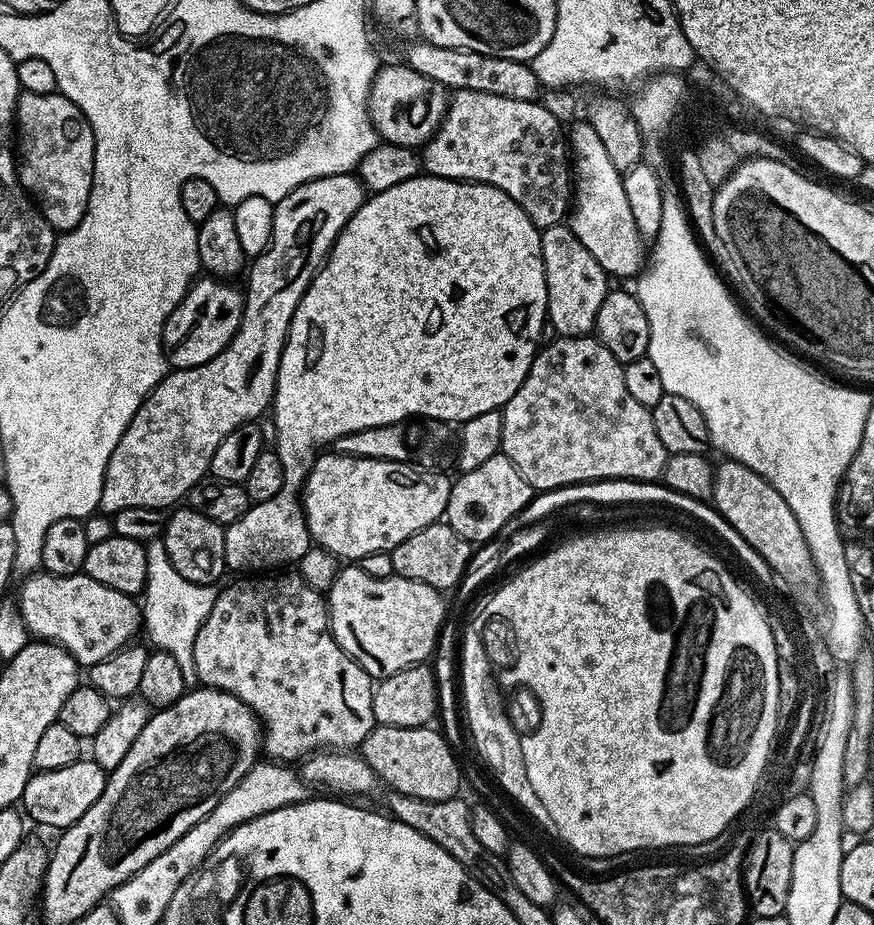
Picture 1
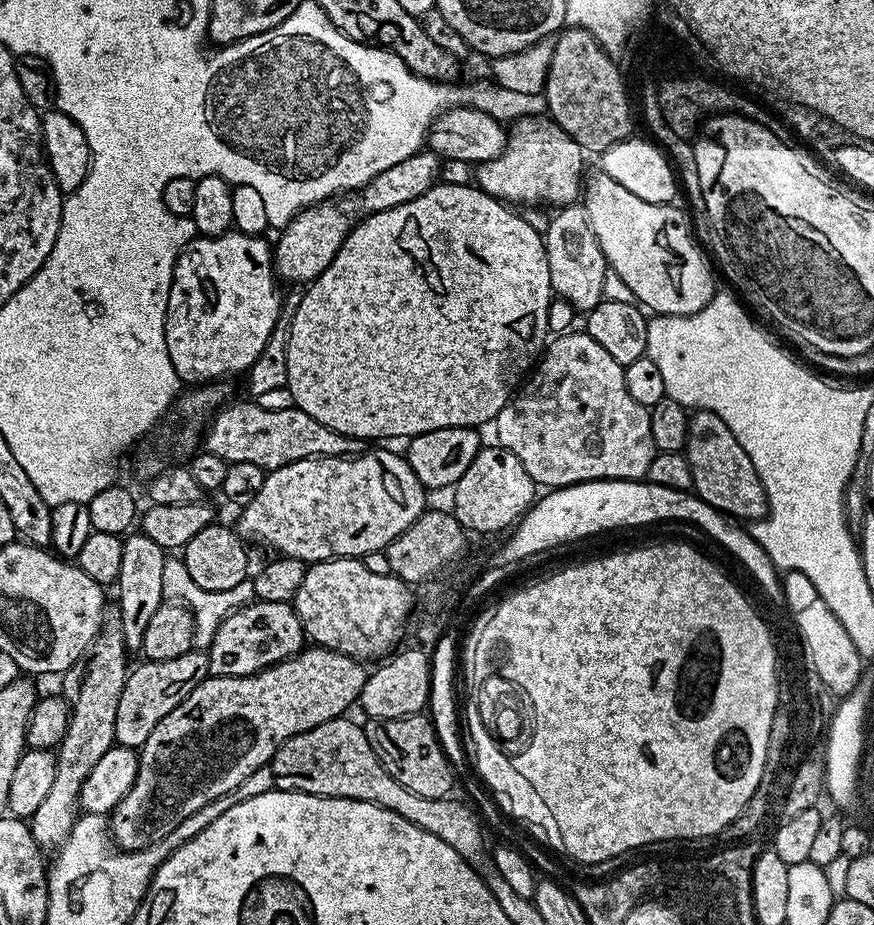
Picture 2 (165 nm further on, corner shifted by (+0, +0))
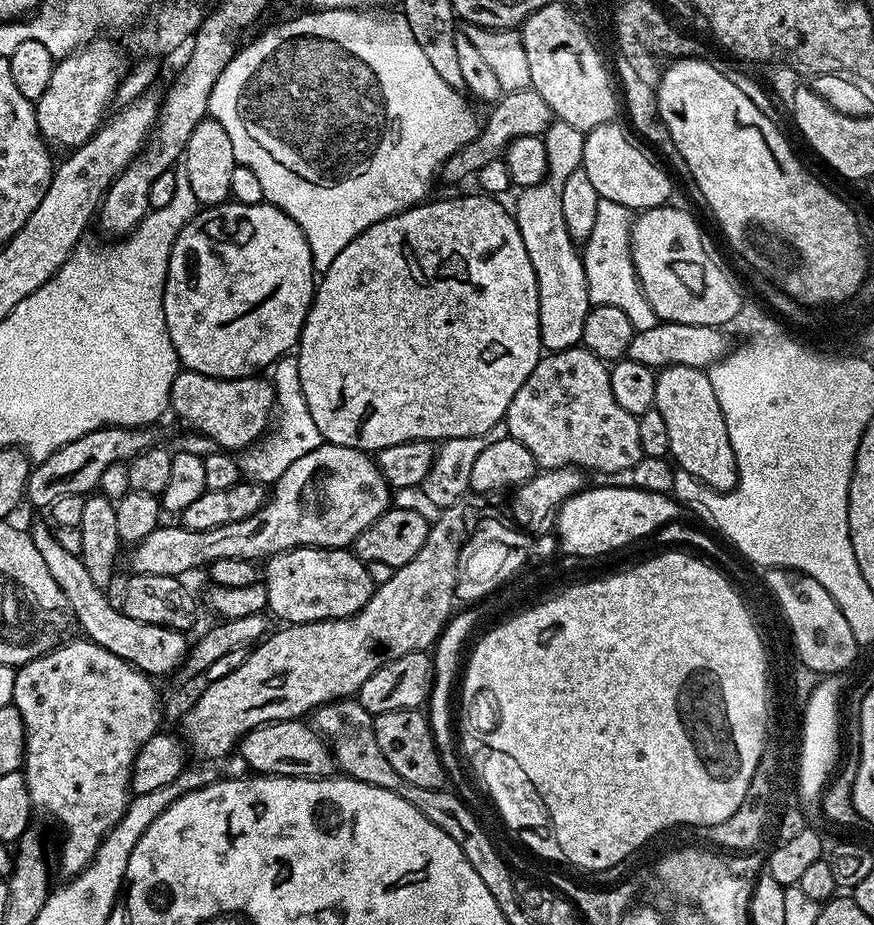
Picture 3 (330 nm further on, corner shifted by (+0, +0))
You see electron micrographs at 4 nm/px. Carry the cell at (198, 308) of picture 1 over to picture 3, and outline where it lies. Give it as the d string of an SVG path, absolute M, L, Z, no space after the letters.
M225 202L205 207L196 217L193 215L186 227L180 231L168 259L168 277L164 283L164 317L170 342L174 342L177 361L187 371L223 380L254 376L263 373L265 371L263 368L271 369L280 357L289 355L299 345L300 331L308 317L317 283L318 273L312 266L312 251L306 242L306 234L302 234L298 222L294 222L294 218L287 216L282 209L275 208L267 202L263 204Z

